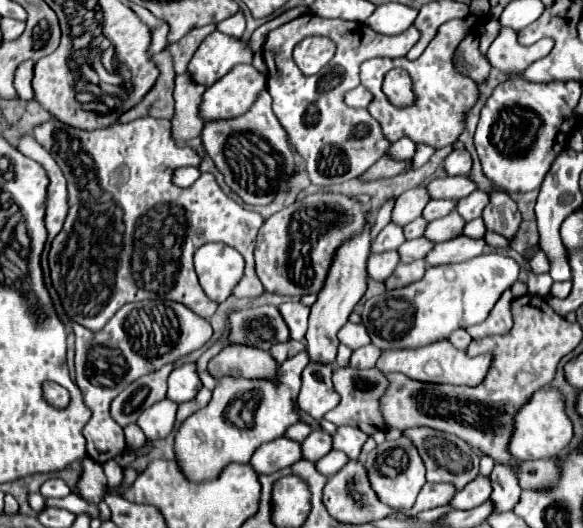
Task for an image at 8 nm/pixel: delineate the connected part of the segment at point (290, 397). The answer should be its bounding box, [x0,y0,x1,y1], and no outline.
[174,352,308,482]

